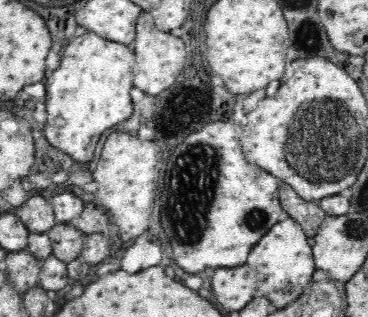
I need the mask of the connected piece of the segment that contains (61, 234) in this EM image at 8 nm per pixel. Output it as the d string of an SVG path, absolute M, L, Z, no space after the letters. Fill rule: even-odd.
M70 222L57 223L45 232L52 242L53 255L64 263L70 263L81 255L84 233Z

